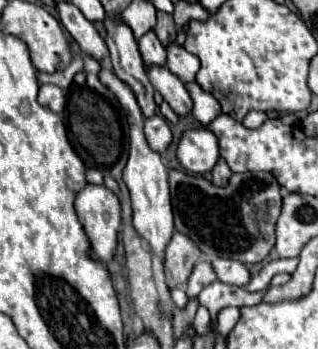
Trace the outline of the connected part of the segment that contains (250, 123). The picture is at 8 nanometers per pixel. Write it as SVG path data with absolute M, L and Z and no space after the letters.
M251 110L251 112L243 118L243 126L247 126L247 128L259 128L265 120L267 120L267 112Z

